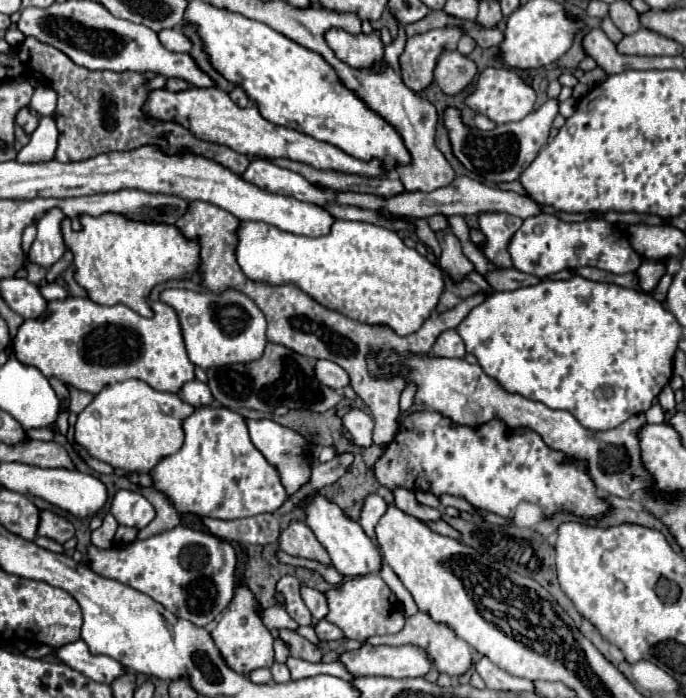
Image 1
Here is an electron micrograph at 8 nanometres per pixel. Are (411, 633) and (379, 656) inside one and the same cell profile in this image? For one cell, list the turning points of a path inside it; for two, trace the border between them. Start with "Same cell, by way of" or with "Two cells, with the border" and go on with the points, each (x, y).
Two cells, with the border (366, 644), (393, 647), (412, 645), (421, 648), (423, 651), (426, 651), (431, 660), (432, 671)

